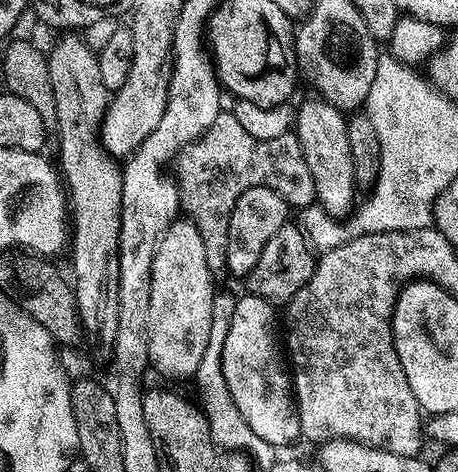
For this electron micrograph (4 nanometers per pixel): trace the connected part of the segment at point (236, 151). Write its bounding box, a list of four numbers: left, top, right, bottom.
[176,111,316,275]

